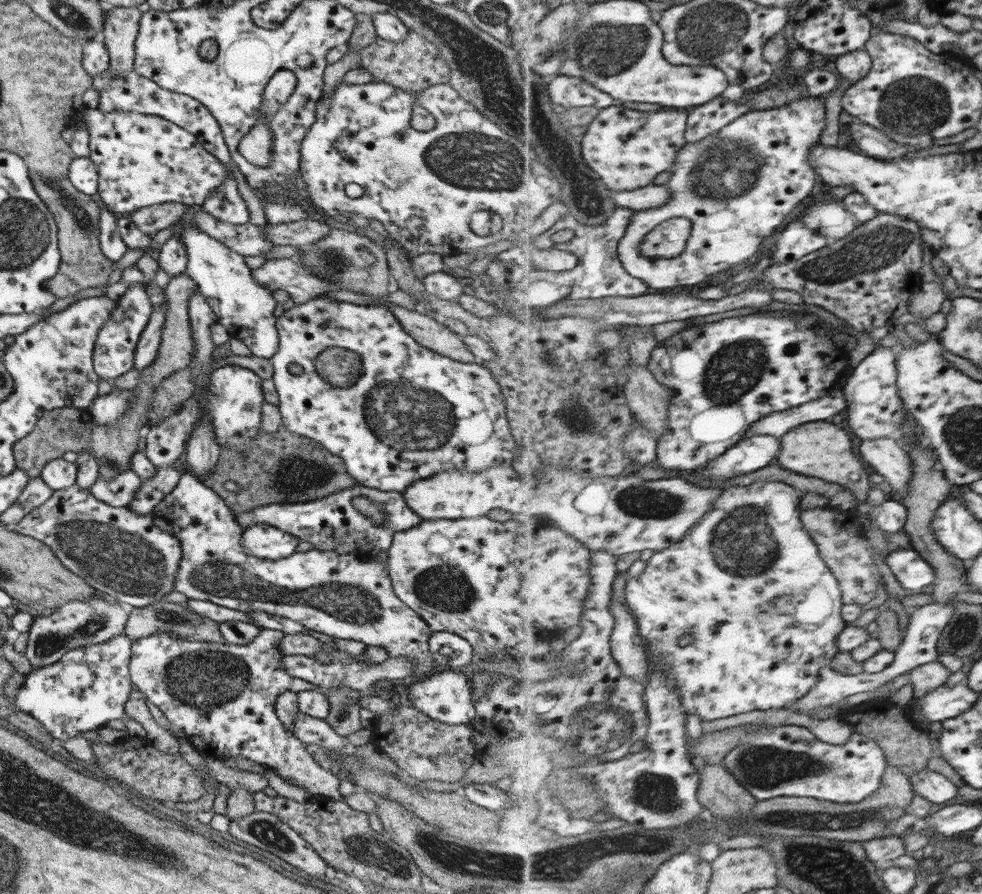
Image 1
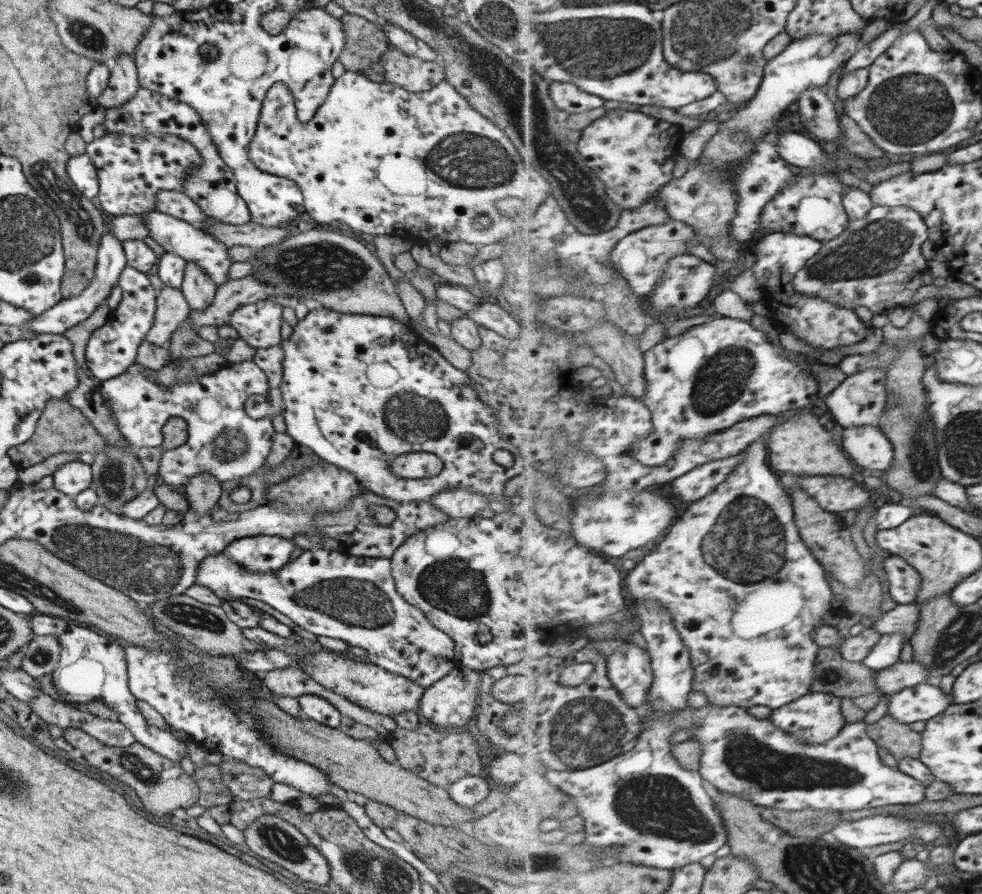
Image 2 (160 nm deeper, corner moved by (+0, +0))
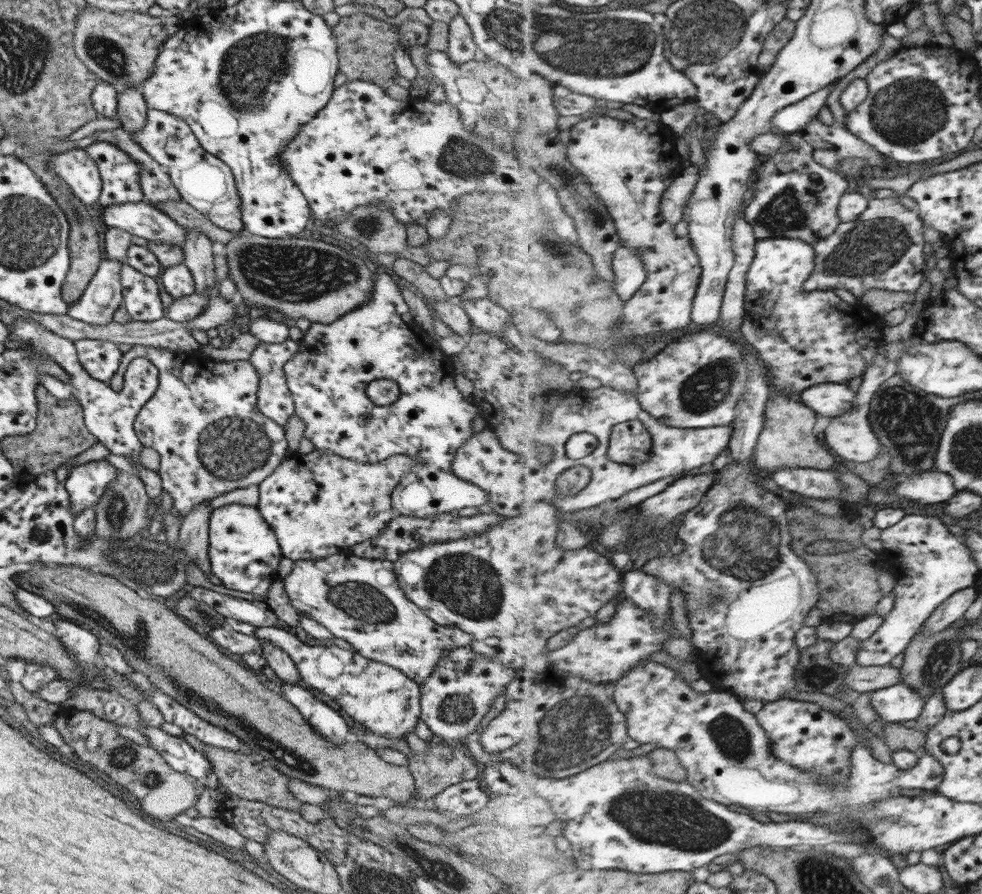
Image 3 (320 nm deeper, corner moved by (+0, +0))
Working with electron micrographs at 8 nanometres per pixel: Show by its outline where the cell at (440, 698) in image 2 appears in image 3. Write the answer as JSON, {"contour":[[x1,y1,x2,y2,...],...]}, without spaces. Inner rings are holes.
{"contour":[[463,645,441,656,431,674,418,685,419,719,446,744,461,745,466,736,478,727,494,700,502,701,500,694,504,693,510,682,529,681,525,674,489,659,476,653,469,645]]}

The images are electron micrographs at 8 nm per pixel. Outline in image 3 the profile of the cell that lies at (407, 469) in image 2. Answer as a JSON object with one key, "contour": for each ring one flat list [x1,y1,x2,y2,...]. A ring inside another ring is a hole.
{"contour":[[314,449,309,454,299,454,299,458,283,459,282,463,258,484,259,499,255,508,273,531,280,553,289,560,317,559,339,552,348,553,353,544,380,534,387,523,398,515,391,508,392,488,417,463,420,462,411,457,394,455,378,463,367,464]]}

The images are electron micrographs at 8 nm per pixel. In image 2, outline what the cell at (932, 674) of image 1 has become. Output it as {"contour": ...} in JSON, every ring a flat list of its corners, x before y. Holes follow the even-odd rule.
{"contour":[[913,660,897,662,897,664,893,664,893,666,885,668,885,670,877,671,874,676,876,686,885,693,896,693,928,681,925,665]]}

